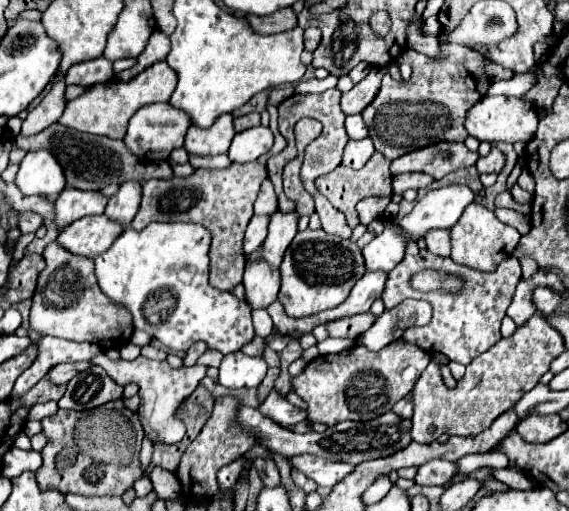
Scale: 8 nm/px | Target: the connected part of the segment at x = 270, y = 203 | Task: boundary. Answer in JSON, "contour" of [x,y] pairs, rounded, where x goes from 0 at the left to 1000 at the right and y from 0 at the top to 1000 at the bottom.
{"contour":[[[466,348],[466,356],[459,360],[459,372],[455,372],[455,384],[448,391],[448,423],[473,423],[487,415],[487,387],[483,387],[483,376],[480,376],[480,360],[473,348]]]}

